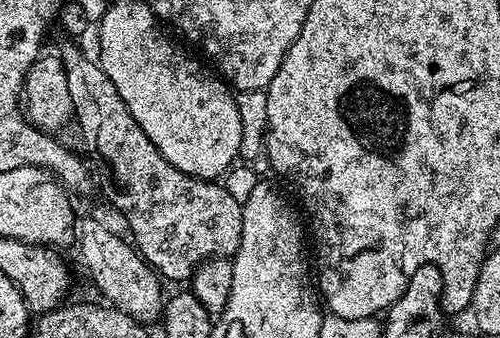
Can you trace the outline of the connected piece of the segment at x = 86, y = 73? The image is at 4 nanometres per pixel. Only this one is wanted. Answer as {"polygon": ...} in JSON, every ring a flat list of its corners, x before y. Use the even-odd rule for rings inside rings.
{"polygon":[[65,47,59,51,65,64,67,86,71,95,73,117,85,134,85,147,93,154,92,166,95,168,95,179,101,182,101,191,113,202,113,207,121,211,123,218,133,230,132,242,142,258,162,280,192,280,197,266,209,259,220,259,236,255,243,233,244,209,242,203,235,201,224,185,208,179,196,179,193,175,183,173,159,153,159,149,143,133,139,121,131,117,127,101,119,97,119,89,111,85,111,77,101,67,96,58,88,59,77,47]]}

